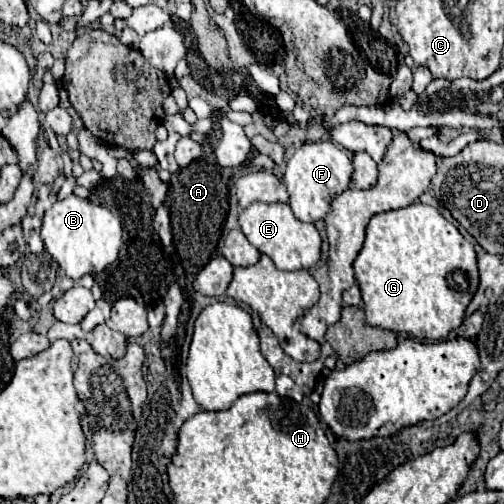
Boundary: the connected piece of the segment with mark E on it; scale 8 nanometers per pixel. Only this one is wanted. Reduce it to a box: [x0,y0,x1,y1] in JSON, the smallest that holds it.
[240,203,322,271]

